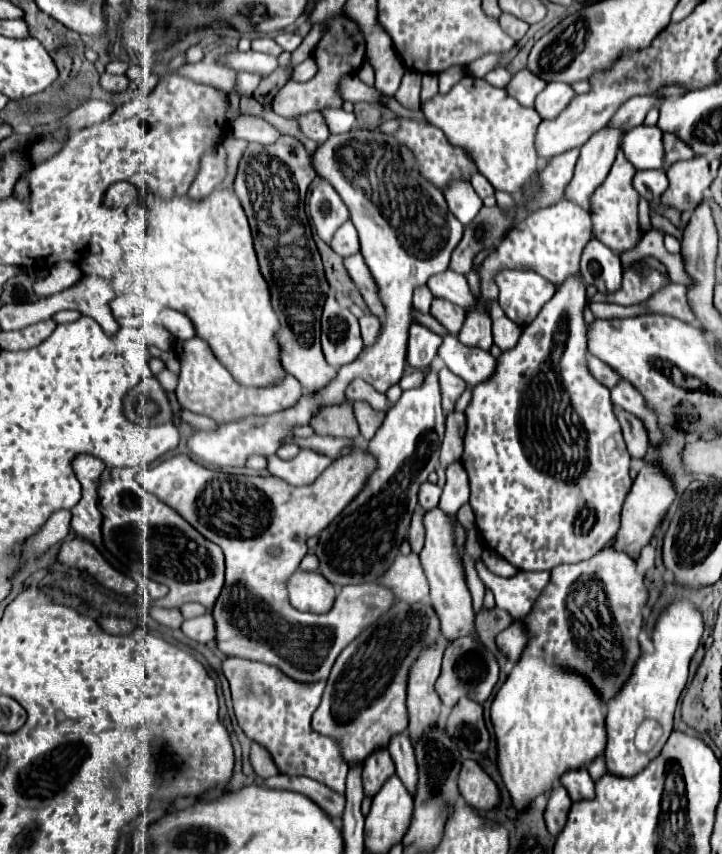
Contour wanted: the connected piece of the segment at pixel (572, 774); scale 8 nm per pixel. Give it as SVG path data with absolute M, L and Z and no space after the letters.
M577 769L577 771L567 771L561 777L561 785L567 789L569 797L573 801L579 799L593 799L595 797L595 783L591 781L587 769Z

